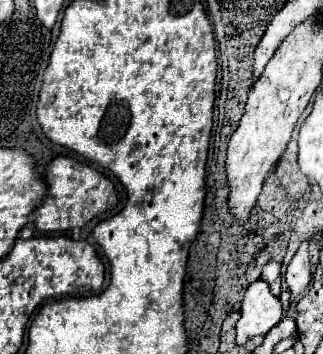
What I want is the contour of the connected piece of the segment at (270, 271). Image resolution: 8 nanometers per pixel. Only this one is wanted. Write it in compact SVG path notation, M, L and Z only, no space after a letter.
M269 261L269 263L263 267L261 279L263 279L265 283L269 283L273 295L279 295L279 293L281 293L281 263Z

